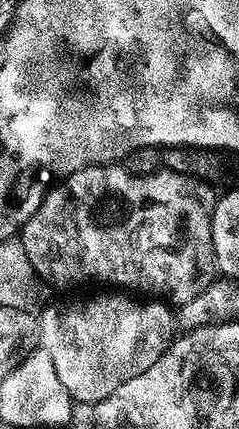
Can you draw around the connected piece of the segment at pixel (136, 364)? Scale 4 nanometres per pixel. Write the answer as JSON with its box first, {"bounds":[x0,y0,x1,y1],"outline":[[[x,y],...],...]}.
{"bounds":[35,291,175,403],"outline":[[[105,291],[102,297],[89,297],[86,301],[69,301],[66,305],[49,305],[41,314],[35,317],[35,337],[39,342],[40,348],[43,350],[44,356],[47,358],[49,367],[55,371],[55,375],[59,379],[59,383],[65,388],[65,392],[69,394],[74,402],[84,403],[86,401],[102,401],[107,399],[107,395],[111,395],[111,391],[115,391],[123,383],[127,383],[127,379],[135,379],[135,375],[143,375],[143,371],[147,371],[147,367],[151,367],[160,359],[169,348],[174,340],[173,321],[175,325],[175,313],[173,313],[168,304],[161,299],[137,299],[141,301],[132,301],[132,296],[122,295],[117,291]]]}

